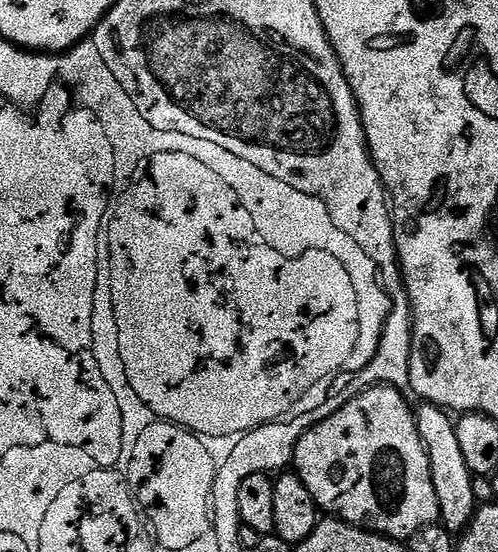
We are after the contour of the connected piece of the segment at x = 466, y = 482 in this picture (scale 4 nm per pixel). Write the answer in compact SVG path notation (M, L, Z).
M425 402L417 405L416 415L420 438L430 459L440 523L451 534L461 534L472 522L474 513L478 511L480 505L476 500L475 491L472 490L475 476L468 470L468 462L464 462L464 453L460 450L460 441L456 439L455 417L447 409Z

